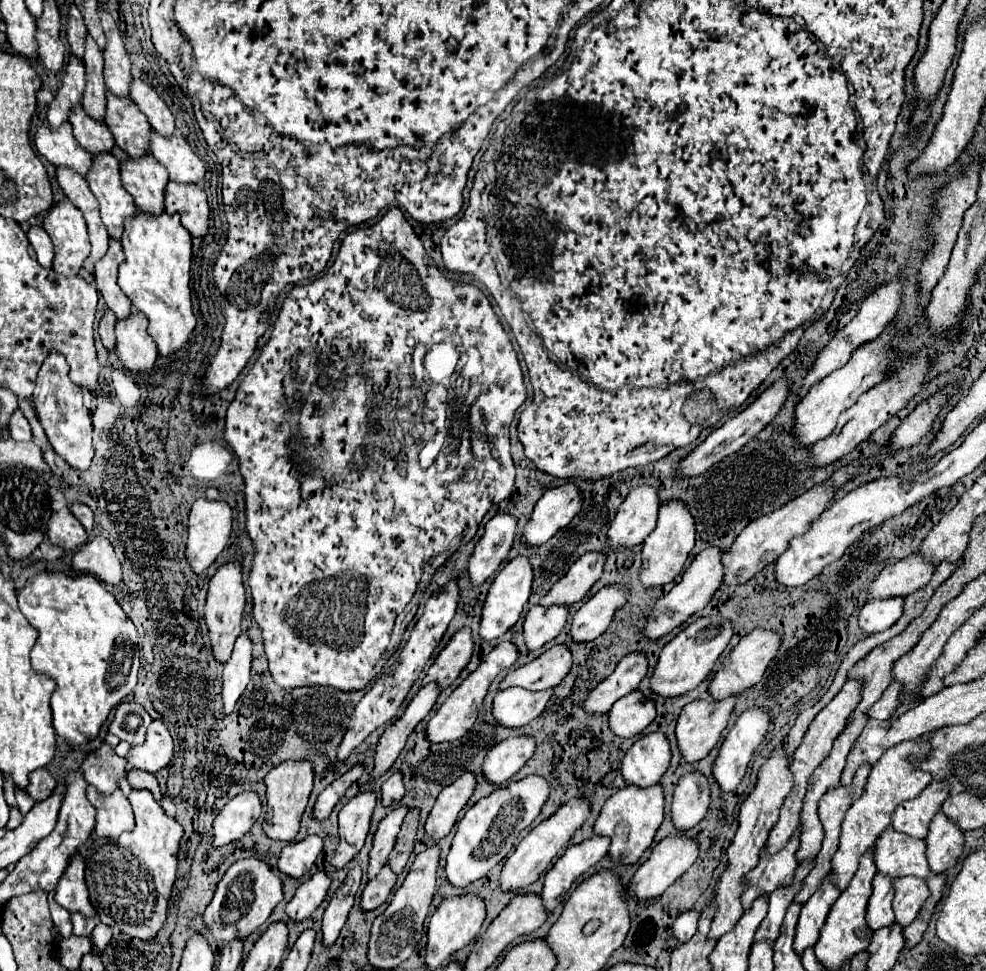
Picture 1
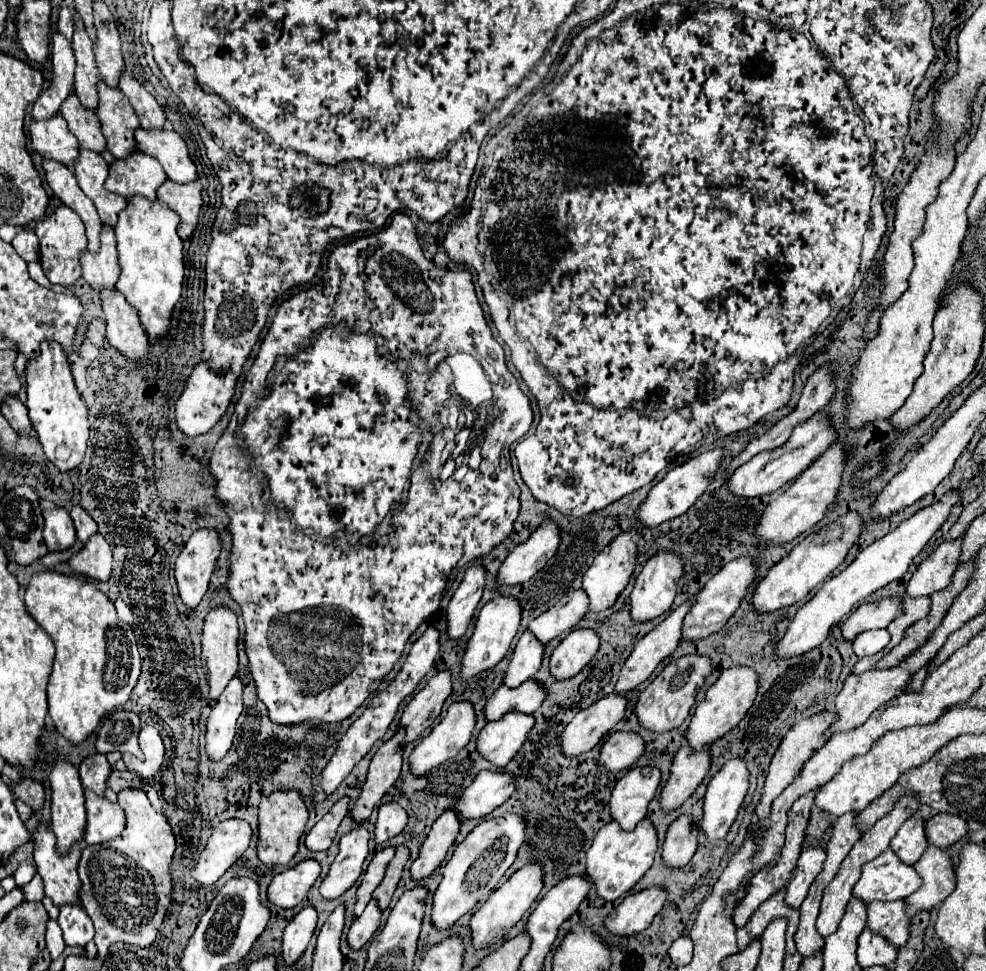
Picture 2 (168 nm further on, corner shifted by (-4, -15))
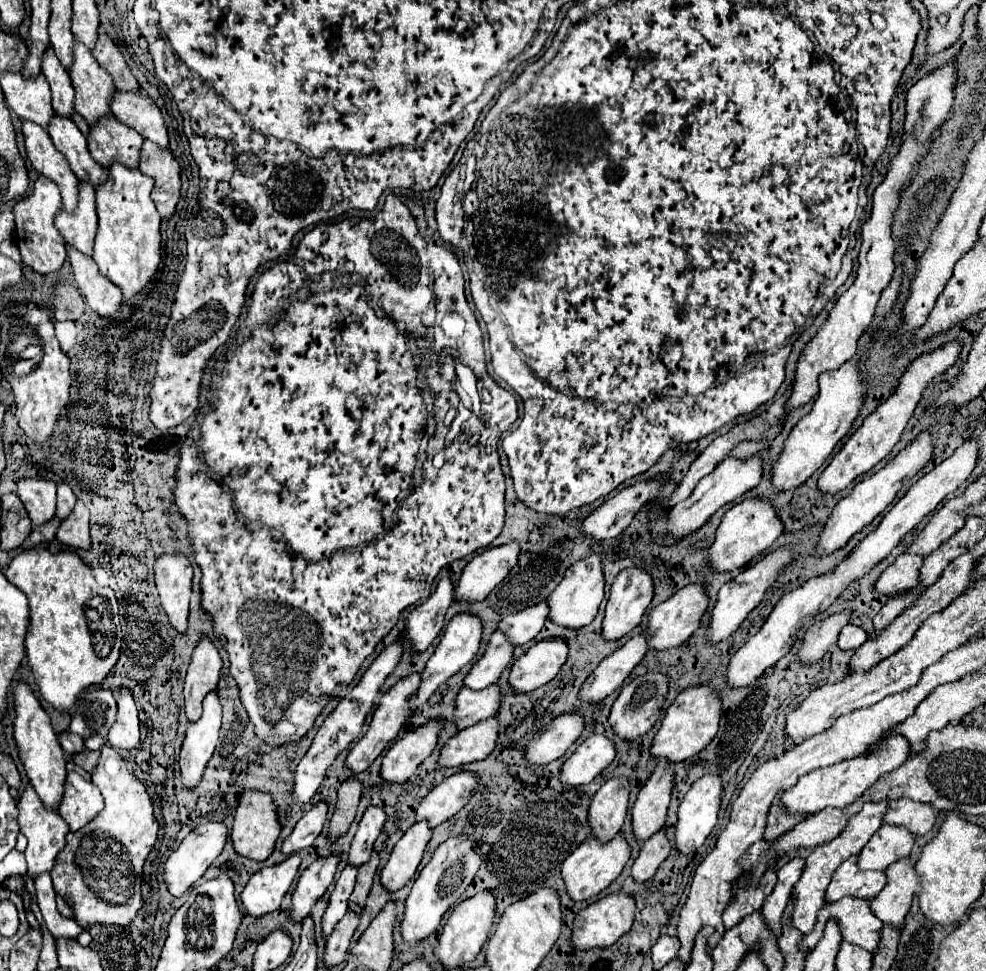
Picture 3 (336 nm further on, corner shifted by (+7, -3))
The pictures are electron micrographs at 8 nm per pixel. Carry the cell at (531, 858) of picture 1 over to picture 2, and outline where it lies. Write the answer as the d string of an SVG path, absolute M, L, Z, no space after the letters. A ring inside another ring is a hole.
M538 862L522 866L518 872L514 872L486 902L480 910L474 912L470 920L470 930L474 936L476 948L482 948L486 944L492 944L508 934L508 930L526 914L526 910L536 902L540 890L544 888L544 868Z

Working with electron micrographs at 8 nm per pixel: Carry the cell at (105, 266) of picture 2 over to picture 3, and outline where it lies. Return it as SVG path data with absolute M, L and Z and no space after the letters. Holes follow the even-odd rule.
M79 182L79 202L75 212L59 210L55 218L57 230L63 234L67 244L73 244L87 256L93 254L93 236L97 232L97 212L93 200L95 188L89 182Z

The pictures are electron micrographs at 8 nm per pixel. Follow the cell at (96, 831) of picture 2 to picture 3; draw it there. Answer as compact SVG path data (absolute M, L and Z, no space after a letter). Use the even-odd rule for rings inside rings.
M73 772L67 774L65 780L65 792L59 804L59 814L67 820L71 832L77 832L81 826L85 826L97 812L101 810L101 792L97 788L83 780L81 776L73 776Z

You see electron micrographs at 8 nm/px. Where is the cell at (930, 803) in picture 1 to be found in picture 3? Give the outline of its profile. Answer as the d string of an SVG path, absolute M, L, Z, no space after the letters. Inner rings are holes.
M881 826L857 856L859 870L885 870L889 864L907 856L915 836L901 826Z

